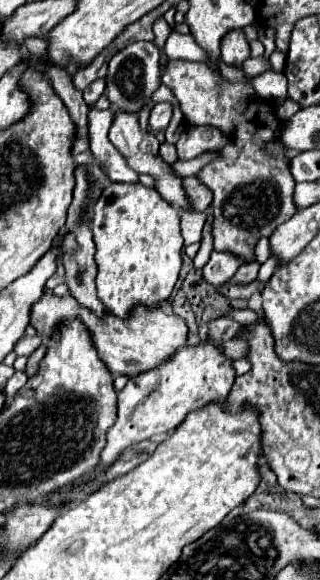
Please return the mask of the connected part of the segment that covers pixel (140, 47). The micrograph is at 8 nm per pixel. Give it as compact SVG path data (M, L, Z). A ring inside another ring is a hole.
M135 42L127 48L119 50L107 70L107 96L117 110L123 112L139 112L145 102L149 102L151 94L159 88L159 50L153 42Z

